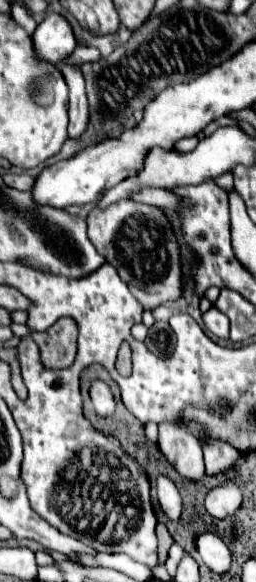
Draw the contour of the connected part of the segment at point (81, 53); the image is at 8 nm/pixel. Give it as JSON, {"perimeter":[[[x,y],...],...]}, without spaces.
{"perimeter":[[[77,47],[71,55],[71,63],[85,63],[85,61],[99,61],[101,53],[95,47]]]}

